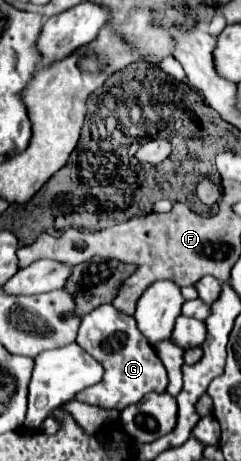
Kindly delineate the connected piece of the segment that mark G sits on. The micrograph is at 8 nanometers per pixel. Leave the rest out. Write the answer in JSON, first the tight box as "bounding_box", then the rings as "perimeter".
{"bounding_box":[77,303,167,409],"perimeter":[[[111,303],[101,305],[93,309],[89,315],[83,317],[77,343],[93,355],[105,369],[103,381],[99,385],[93,385],[77,395],[77,401],[99,405],[105,409],[125,409],[127,405],[139,403],[143,395],[155,391],[163,393],[167,389],[167,371],[153,351],[151,343],[145,341],[145,335],[137,329],[137,321],[131,315],[125,315],[117,311]]]}

